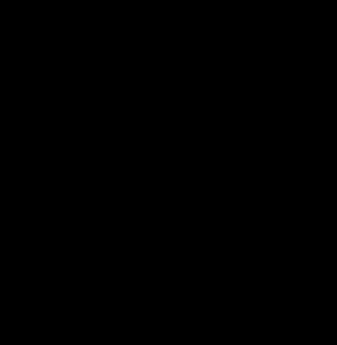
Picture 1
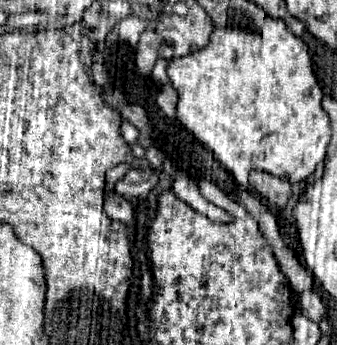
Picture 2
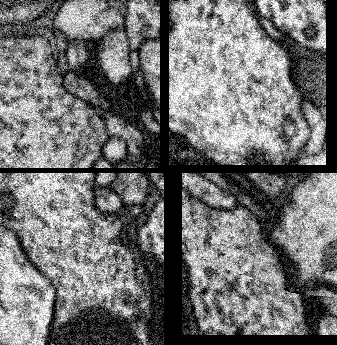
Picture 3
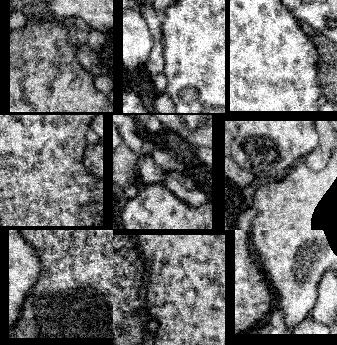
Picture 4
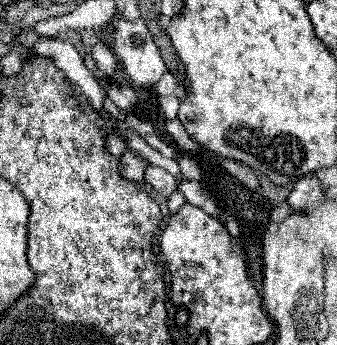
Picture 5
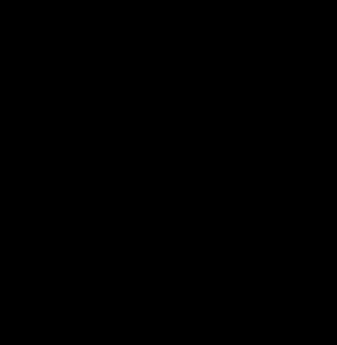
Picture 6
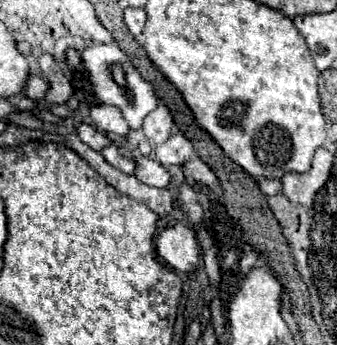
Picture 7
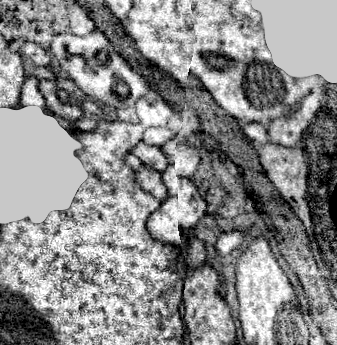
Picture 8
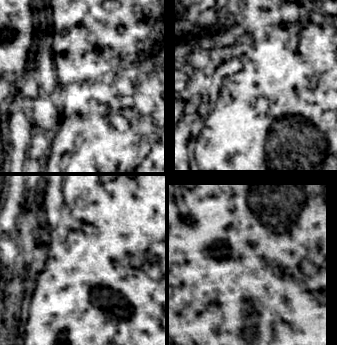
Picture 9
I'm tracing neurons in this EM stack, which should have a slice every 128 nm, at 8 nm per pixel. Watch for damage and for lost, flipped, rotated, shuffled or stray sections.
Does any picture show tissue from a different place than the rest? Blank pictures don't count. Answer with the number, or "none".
9

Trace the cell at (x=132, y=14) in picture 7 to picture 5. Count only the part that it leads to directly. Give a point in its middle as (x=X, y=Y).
(x=173, y=4)

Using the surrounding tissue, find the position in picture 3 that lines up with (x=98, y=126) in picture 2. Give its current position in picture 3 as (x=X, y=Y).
(x=75, y=123)

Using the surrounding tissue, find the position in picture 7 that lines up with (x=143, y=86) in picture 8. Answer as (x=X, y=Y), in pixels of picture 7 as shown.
(x=152, y=106)

